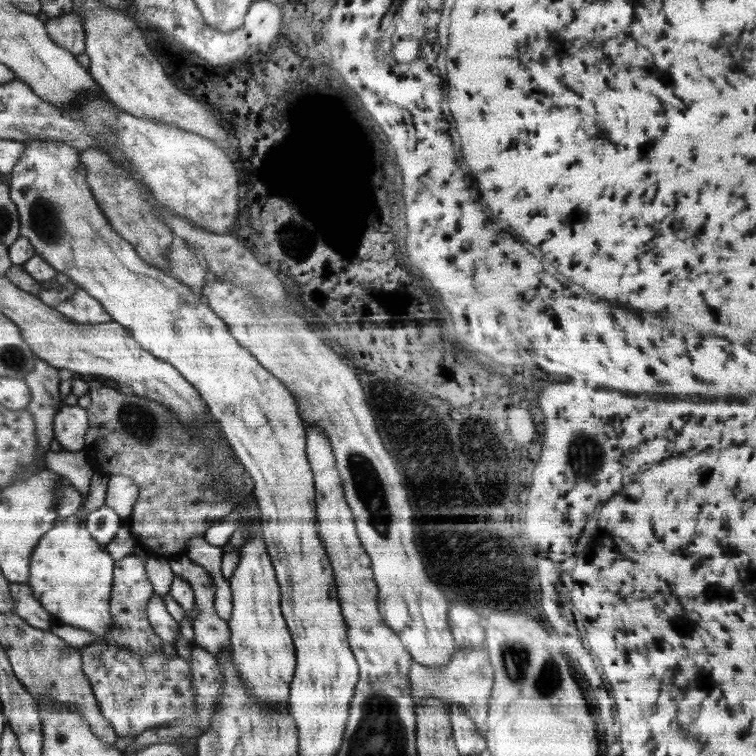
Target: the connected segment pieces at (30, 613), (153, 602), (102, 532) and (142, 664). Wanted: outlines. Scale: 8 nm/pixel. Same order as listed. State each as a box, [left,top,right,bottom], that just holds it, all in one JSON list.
[[10,583,53,630],[146,594,181,644],[86,506,126,545],[78,639,196,737]]

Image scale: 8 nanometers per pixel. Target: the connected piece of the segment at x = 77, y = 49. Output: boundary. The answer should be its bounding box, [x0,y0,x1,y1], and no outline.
[45,12,85,56]

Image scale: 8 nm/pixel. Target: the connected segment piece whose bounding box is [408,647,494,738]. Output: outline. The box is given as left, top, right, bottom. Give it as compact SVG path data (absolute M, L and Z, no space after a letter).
M458 648L446 666L424 666L413 662L410 665L410 692L413 704L420 705L429 699L439 699L447 705L458 703L475 723L478 733L487 736L487 711L494 682L494 671L489 654L484 648Z

